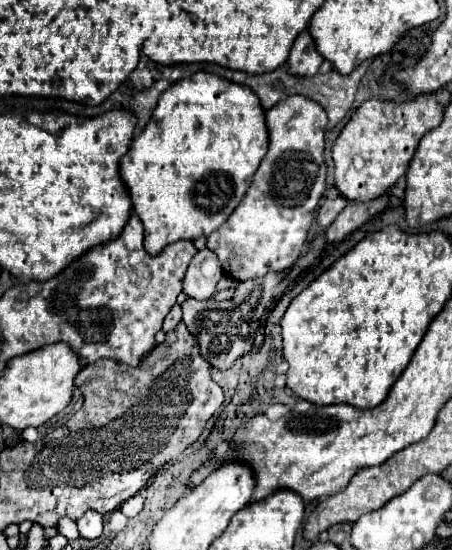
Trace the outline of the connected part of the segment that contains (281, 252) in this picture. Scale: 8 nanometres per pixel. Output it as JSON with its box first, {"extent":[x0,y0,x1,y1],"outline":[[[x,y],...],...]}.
{"extent":[207,96,327,280],"outline":[[[289,96],[285,102],[275,104],[267,110],[267,128],[269,128],[269,152],[263,158],[259,170],[253,176],[253,184],[247,190],[243,202],[235,208],[235,212],[225,220],[225,224],[207,236],[207,248],[213,250],[223,270],[235,280],[251,280],[255,276],[265,276],[269,272],[283,272],[295,264],[301,256],[303,244],[307,240],[309,228],[315,220],[315,210],[319,198],[327,188],[327,166],[323,160],[325,150],[325,126],[327,114],[315,100],[307,100],[307,96]]]}

